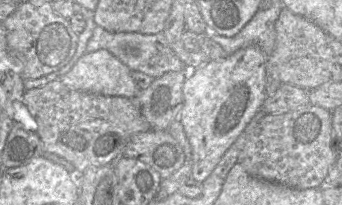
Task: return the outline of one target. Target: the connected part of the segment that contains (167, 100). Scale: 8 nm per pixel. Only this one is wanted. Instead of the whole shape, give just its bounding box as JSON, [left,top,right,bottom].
[134,70,185,130]

